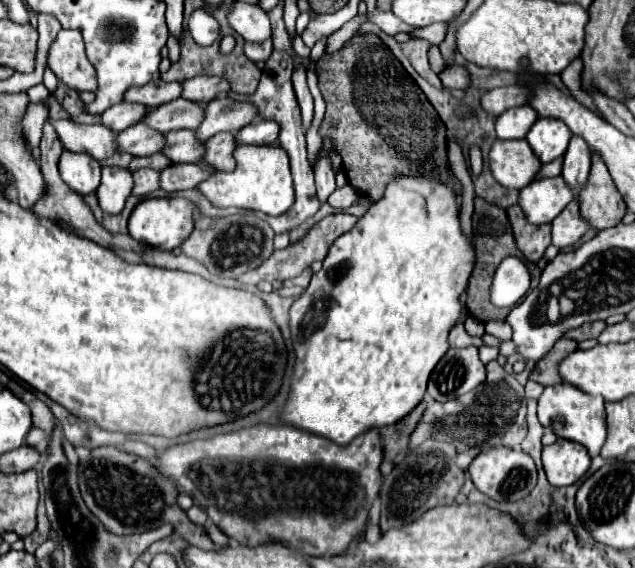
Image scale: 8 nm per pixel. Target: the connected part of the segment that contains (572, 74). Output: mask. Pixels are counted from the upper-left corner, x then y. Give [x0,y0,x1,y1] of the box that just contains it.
[560,57,606,121]

